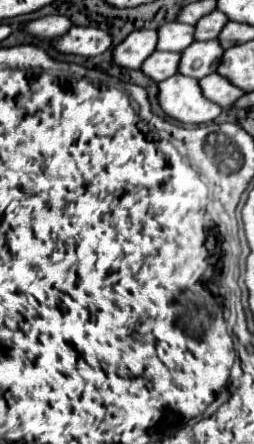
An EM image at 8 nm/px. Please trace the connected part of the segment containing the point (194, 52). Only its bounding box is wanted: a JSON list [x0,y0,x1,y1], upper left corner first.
[178,40,224,80]

